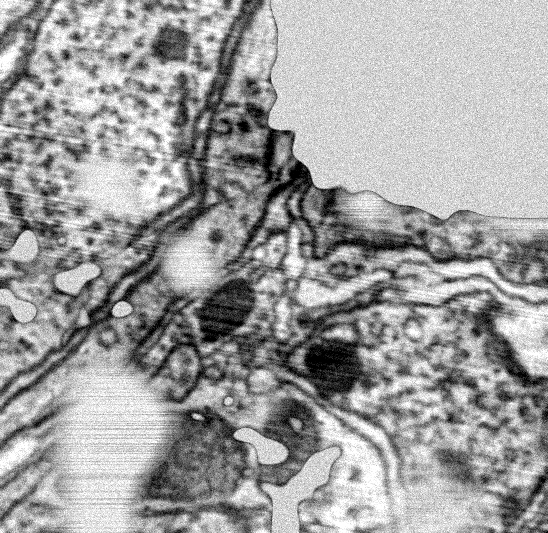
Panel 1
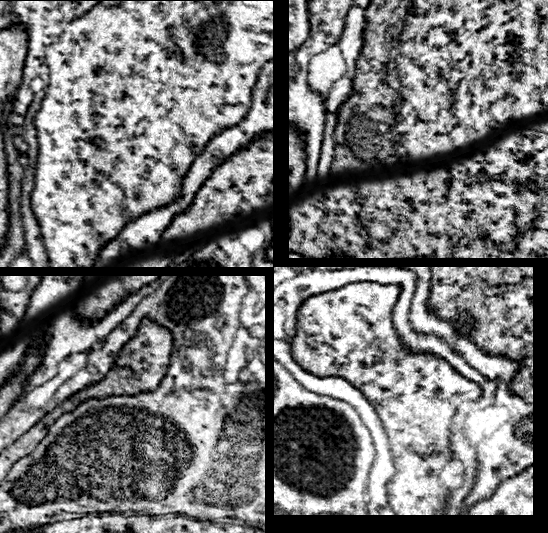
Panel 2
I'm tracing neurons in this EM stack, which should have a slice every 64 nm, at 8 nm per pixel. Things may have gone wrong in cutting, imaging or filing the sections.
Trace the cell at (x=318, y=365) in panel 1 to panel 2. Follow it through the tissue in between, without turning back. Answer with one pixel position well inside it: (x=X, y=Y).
(x=350, y=333)

